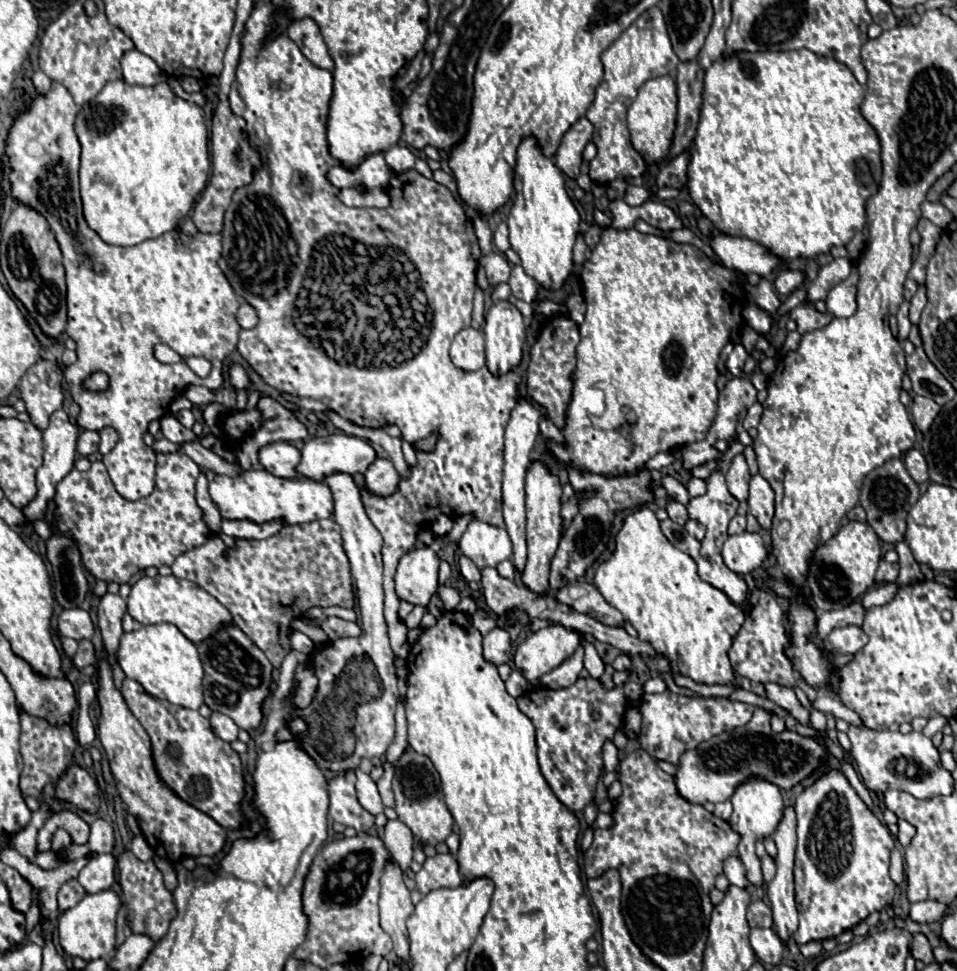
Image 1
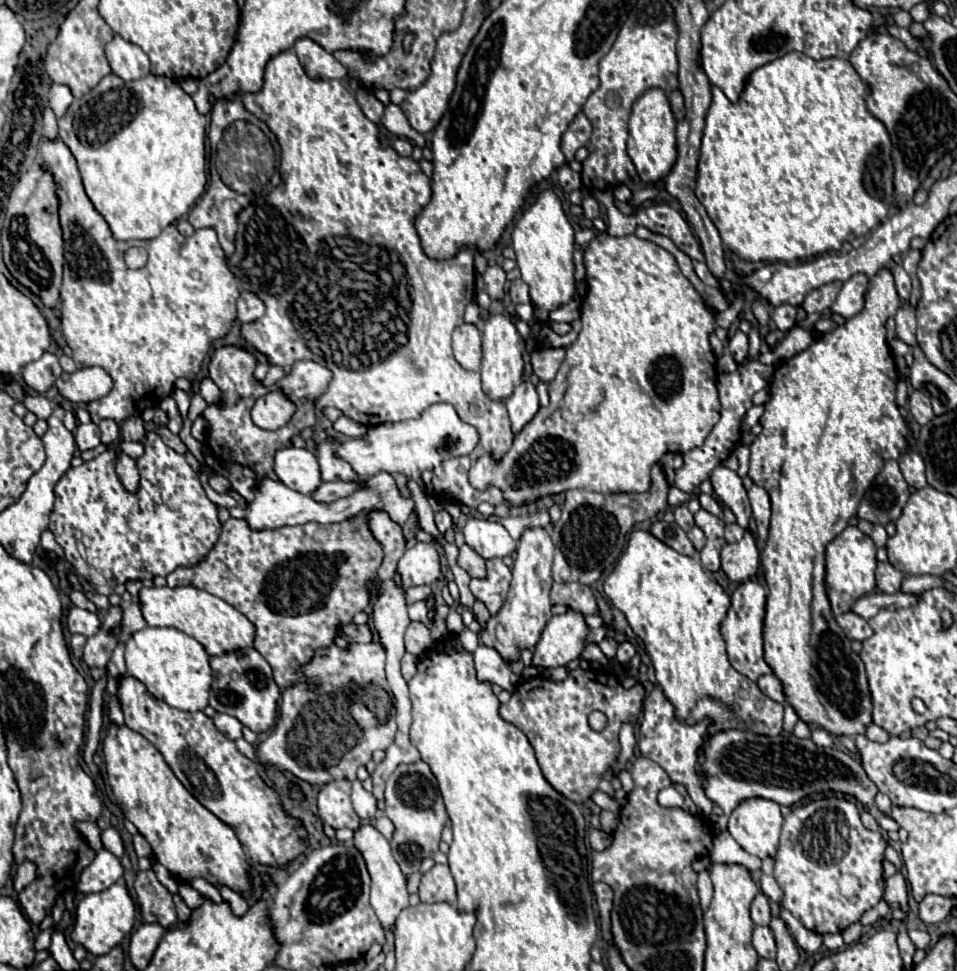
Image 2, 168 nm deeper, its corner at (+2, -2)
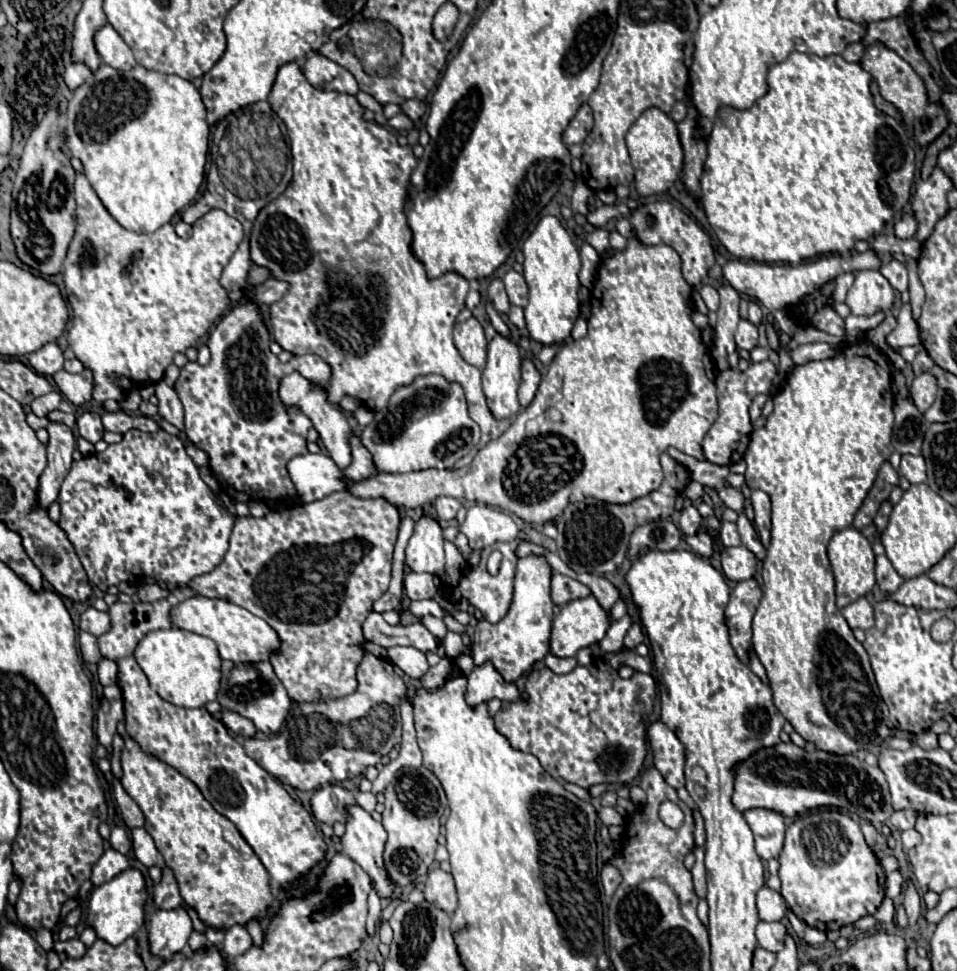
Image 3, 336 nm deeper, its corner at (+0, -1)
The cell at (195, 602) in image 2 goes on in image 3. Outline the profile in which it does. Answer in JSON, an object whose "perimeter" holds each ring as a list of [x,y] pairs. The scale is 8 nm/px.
{"perimeter":[[[192,596],[170,610],[170,620],[176,628],[188,630],[200,636],[206,636],[216,642],[220,658],[232,662],[260,662],[268,660],[272,650],[278,650],[280,640],[278,634],[258,616],[248,612],[242,606],[236,606],[228,600],[212,600],[206,596]]]}

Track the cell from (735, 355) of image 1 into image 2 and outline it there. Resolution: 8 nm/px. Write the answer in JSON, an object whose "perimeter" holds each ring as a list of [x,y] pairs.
{"perimeter":[[[738,329],[738,331],[734,333],[734,337],[730,337],[728,353],[732,353],[738,363],[746,361],[746,357],[748,357],[748,335]]]}

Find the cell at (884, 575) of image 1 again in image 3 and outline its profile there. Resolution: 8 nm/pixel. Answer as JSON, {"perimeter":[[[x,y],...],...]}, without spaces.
{"perimeter":[[[886,556],[876,558],[876,582],[884,592],[896,592],[902,584],[904,578],[894,570],[890,560]]]}

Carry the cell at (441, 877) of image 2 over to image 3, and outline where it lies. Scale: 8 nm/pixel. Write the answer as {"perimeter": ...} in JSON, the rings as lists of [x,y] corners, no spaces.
{"perimeter":[[[440,868],[430,870],[428,878],[426,878],[424,898],[426,898],[426,902],[434,904],[436,908],[452,914],[456,910],[456,888],[454,888],[452,874],[448,874]]]}

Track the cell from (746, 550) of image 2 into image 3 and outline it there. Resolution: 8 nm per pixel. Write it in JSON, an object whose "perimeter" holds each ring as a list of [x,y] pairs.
{"perimeter":[[[734,546],[722,550],[722,570],[728,580],[742,582],[756,574],[758,560],[746,546]]]}

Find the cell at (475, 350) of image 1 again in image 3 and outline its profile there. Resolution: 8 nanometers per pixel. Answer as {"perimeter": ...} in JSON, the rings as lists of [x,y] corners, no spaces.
{"perimeter":[[[470,318],[466,322],[458,322],[454,326],[454,344],[456,344],[460,356],[468,364],[472,364],[476,368],[484,368],[488,340],[486,340],[484,330],[476,318]]]}

